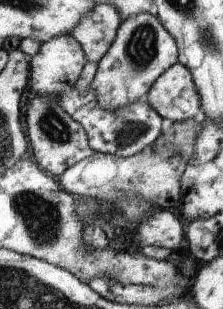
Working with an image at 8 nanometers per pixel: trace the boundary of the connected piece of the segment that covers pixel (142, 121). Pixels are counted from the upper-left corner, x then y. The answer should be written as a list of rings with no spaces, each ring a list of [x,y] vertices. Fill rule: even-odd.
[[[75,87],[60,96],[59,101],[77,121],[85,126],[90,144],[96,152],[129,157],[149,148],[163,132],[165,118],[149,103],[147,97],[148,95],[144,95],[133,105],[114,112],[101,107],[96,91],[92,87],[85,94]]]

